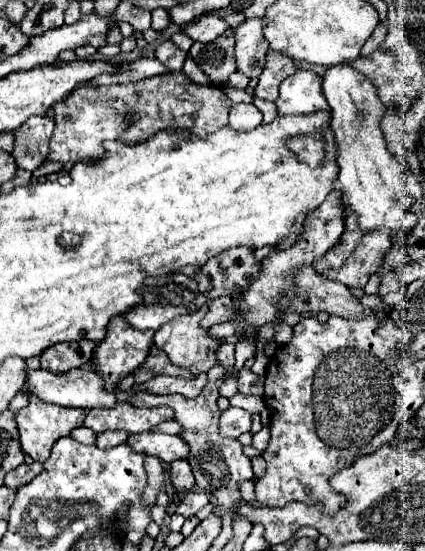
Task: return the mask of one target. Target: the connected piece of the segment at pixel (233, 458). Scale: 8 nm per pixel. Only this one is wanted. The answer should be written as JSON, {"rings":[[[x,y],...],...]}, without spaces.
{"rings":[[[210,382],[204,386],[202,394],[196,396],[196,400],[188,400],[188,404],[194,406],[194,416],[184,416],[184,396],[182,394],[170,394],[170,396],[158,396],[158,394],[150,394],[150,392],[134,392],[132,398],[128,400],[128,404],[132,406],[156,406],[156,404],[166,404],[174,410],[174,420],[182,426],[182,440],[190,446],[190,454],[188,454],[188,462],[192,464],[192,472],[196,476],[196,484],[198,488],[210,492],[218,504],[222,508],[232,508],[238,500],[240,500],[240,490],[238,490],[238,480],[244,478],[254,478],[252,474],[252,466],[250,466],[250,458],[242,454],[242,444],[238,440],[232,438],[224,438],[220,436],[218,430],[218,418],[220,418],[220,410],[216,406],[216,398],[218,398],[218,386],[212,386]]]}

